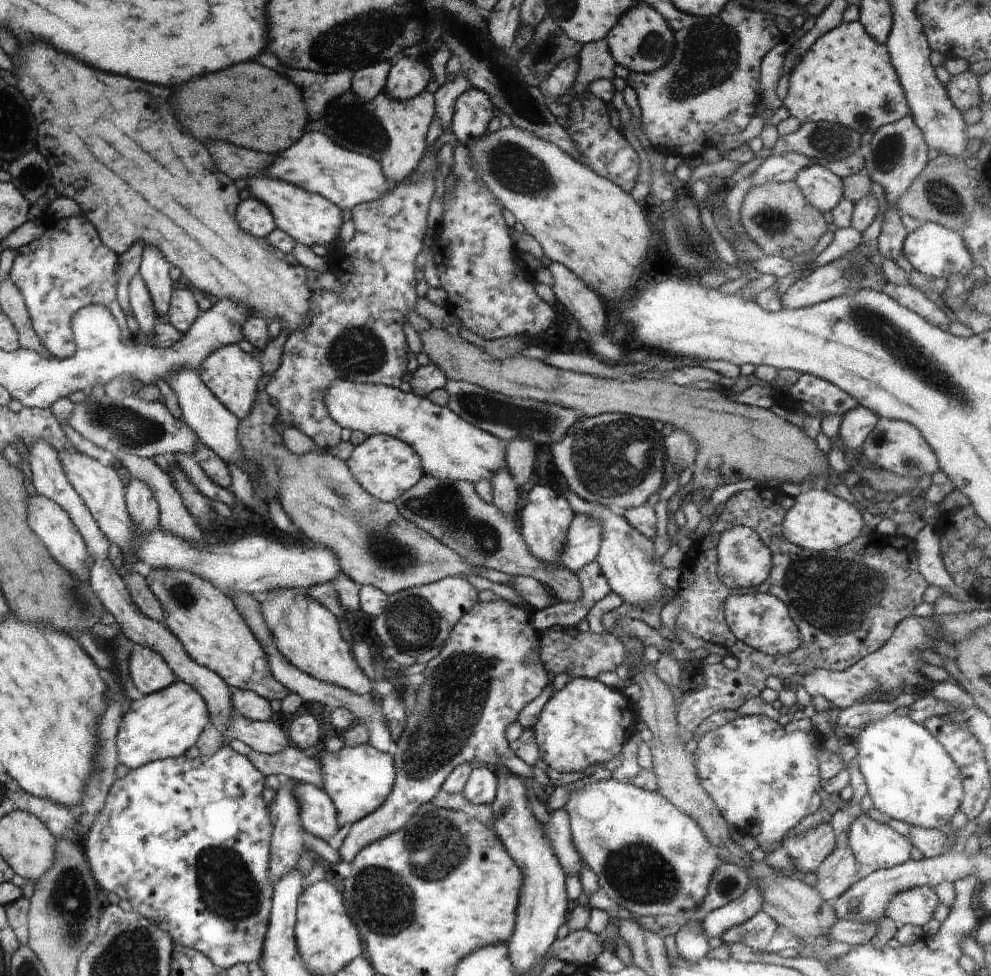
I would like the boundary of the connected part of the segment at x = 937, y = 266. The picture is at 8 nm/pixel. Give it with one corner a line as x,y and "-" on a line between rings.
921,222
916,230
909,232
903,244
903,253
916,270
931,280
943,276
951,282
952,274
961,274
966,278
975,265
962,240
961,233
954,232
938,223

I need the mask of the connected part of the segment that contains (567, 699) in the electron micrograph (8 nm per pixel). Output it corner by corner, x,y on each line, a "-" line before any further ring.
576,677
559,692
554,693
543,706
538,722
532,726
536,746
539,748
539,763
556,772
584,772
590,766
605,765
621,754
624,743
633,734
638,722
637,708
621,691
610,688
596,679

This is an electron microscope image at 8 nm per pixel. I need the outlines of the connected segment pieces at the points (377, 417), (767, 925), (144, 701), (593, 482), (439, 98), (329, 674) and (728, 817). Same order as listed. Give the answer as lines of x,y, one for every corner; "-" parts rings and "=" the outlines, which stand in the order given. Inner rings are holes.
336,379
325,390
324,404
328,409
330,418
342,428
360,431
367,436
387,434
403,440
418,454
425,476
437,479
465,480
476,484
479,480
488,479
490,482
498,470
506,468
506,453
508,442
500,440
497,436
470,424
462,417
454,414
448,407
436,405
428,397
419,397
412,392
386,385
370,383
357,383
348,379
=
762,910
750,920
725,930
721,939
726,943
742,942
754,951
765,951
776,928
777,922
=
176,680
169,687
149,695
137,695
121,718
115,736
118,761
135,769
158,759
182,756
198,744
199,736
209,725
205,700
184,681
=
604,413
603,415
596,415
593,417
582,417
576,421
566,433
566,436
557,443
552,443
551,453
554,462
556,462
557,470
562,472
562,476
568,480
568,486
570,490
574,491
580,498
585,501
596,503
598,505
604,505
609,507
612,504
617,504
622,508
639,507
645,505
650,499
650,495
659,490
659,487
663,485
665,479
665,471
662,463
662,457
665,454
664,442
666,438
656,432
651,422
643,418
637,417
636,415
625,415
620,413
=
459,73
457,76
448,78
433,94
435,96
435,114
442,121
444,130
448,124
451,124
458,96
470,88
472,88
470,81
=
273,589
268,592
267,602
259,603
259,605
261,606
260,610
263,619
270,629
275,645
290,664
293,664
302,672
313,676
319,681
339,686
358,696
368,696
372,688
376,688
358,666
353,655
353,650
350,649
350,646
344,641
344,638
340,634
339,619
337,616
334,616
332,612
324,608
322,604
315,601
310,595
301,590
=
746,715
707,732
697,742
693,765
722,818
772,852
786,832
821,805
823,795
816,787
822,778
814,743
801,729
792,730
766,715

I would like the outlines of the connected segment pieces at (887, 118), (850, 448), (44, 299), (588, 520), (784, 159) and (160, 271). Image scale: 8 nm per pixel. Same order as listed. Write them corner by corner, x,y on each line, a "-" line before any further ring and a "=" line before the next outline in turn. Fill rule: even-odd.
859,20
842,22
818,38
792,68
789,85
783,106
801,124
828,121
863,135
911,112
887,46
870,37
=
856,405
845,412
842,417
838,436
843,442
844,454
846,454
848,464
853,466
851,460
860,454
863,442
881,418
879,414
862,405
=
77,216
63,220
60,225
50,226
40,239
30,245
18,247
18,255
11,267
11,277
20,289
28,309
34,332
52,357
68,359
77,352
75,329
72,326
73,316
86,305
106,306
120,327
120,338
124,344
134,344
134,336
128,332
126,316
120,310
116,300
116,280
114,280
114,262
116,254
113,249
101,240
97,227
86,217
=
575,514
561,551
560,565
575,573
589,562
596,561
601,547
602,533
603,526
598,519
=
797,152
770,155
752,173
752,187
766,181
779,183
794,181
803,168
812,165
811,162
812,159
809,156
=
154,247
144,248
139,273
148,287
158,315
168,315
169,312
173,282
168,270
170,270
170,264
161,255
161,252

